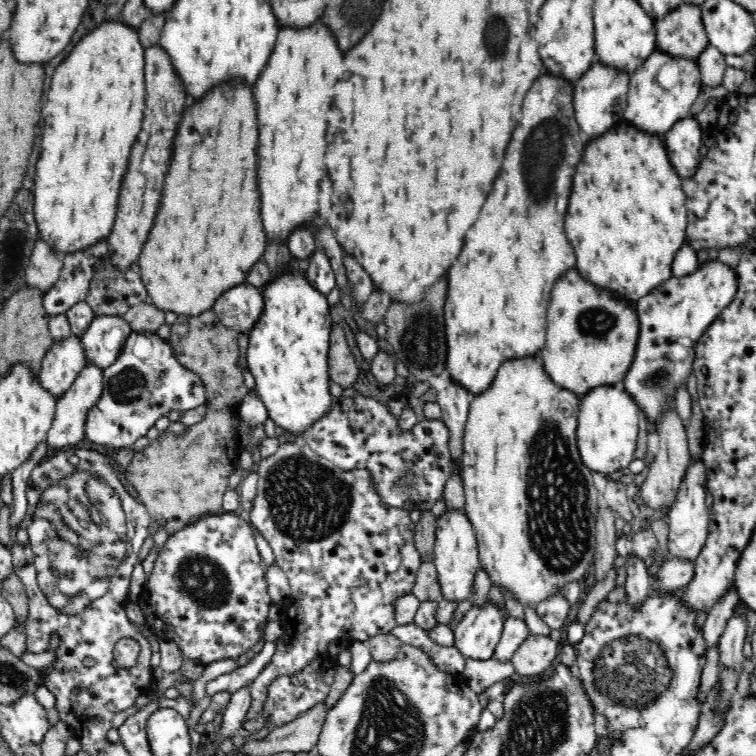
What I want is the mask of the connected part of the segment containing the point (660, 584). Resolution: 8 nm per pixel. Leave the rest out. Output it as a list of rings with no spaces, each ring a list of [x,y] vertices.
[[[668,557],[660,566],[657,578],[652,579],[652,591],[670,593],[685,589],[694,574],[694,562]]]

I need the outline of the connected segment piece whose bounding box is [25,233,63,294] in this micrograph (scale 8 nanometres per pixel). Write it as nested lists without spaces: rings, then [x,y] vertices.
[[[40,233],[34,244],[34,250],[30,256],[30,264],[25,270],[25,283],[30,287],[38,288],[44,294],[60,276],[63,262],[48,247]]]

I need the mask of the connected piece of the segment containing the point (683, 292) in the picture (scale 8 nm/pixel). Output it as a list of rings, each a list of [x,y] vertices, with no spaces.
[[[719,260],[699,264],[688,276],[670,277],[662,286],[634,303],[639,319],[636,358],[623,378],[624,390],[656,426],[674,406],[676,386],[686,382],[696,359],[696,344],[718,319],[738,290],[735,269]]]

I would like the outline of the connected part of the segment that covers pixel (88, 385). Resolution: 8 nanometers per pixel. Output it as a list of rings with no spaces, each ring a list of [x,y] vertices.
[[[88,361],[87,365],[78,373],[75,383],[57,399],[54,422],[48,432],[46,446],[67,450],[68,446],[76,446],[80,440],[84,440],[85,420],[103,391],[102,374],[103,370],[98,365]]]

